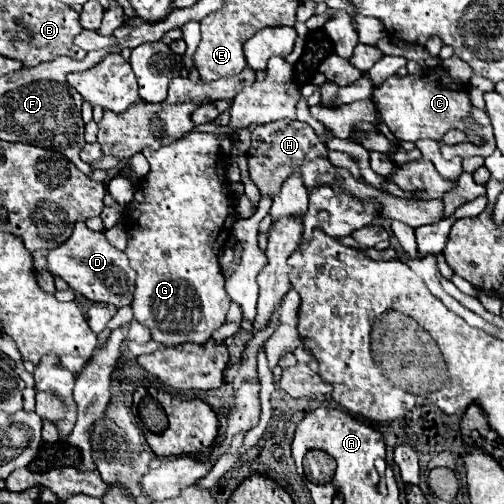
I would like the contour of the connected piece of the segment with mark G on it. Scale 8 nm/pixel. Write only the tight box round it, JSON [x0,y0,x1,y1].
[124,132,234,346]

